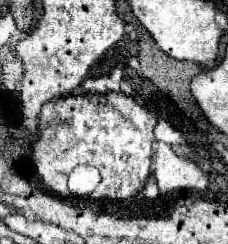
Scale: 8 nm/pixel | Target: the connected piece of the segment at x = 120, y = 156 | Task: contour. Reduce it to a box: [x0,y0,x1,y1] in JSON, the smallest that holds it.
[32,93,158,205]

